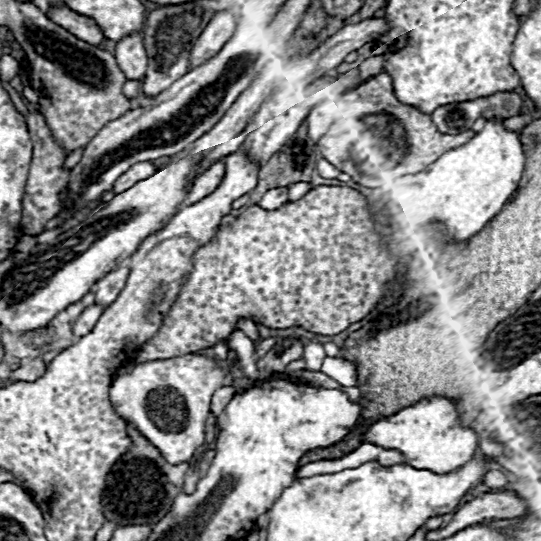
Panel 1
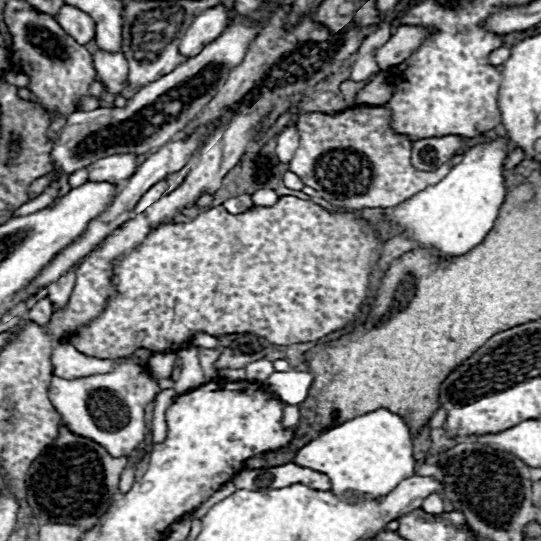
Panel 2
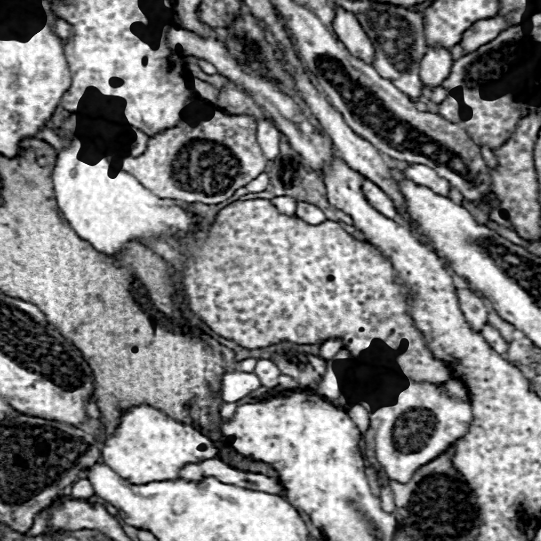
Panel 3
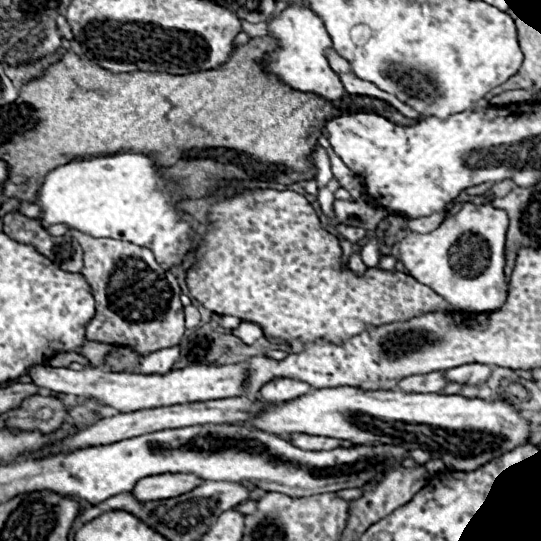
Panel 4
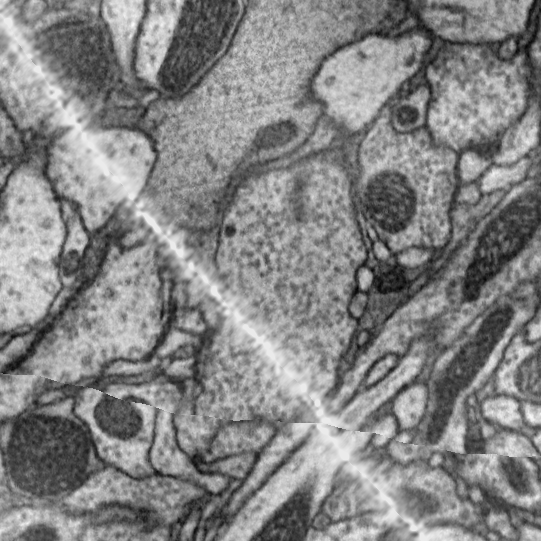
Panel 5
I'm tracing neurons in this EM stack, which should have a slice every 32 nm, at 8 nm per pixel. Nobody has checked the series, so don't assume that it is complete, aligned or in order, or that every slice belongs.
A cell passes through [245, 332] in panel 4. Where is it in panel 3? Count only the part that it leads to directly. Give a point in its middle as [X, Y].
[312, 216]

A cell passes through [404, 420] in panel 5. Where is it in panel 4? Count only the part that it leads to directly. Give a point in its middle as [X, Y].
[306, 441]

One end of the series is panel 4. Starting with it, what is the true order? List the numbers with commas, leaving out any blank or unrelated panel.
4, 1, 3, 2, 5

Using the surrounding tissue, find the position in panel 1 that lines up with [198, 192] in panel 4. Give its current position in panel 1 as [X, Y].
[410, 264]

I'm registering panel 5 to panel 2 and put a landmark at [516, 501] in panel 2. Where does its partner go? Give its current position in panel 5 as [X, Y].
[63, 24]

